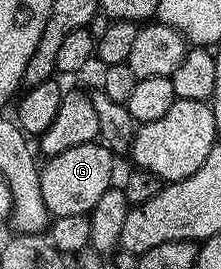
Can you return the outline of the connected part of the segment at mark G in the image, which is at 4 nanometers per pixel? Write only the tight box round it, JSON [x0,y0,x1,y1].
[40,141,115,217]

